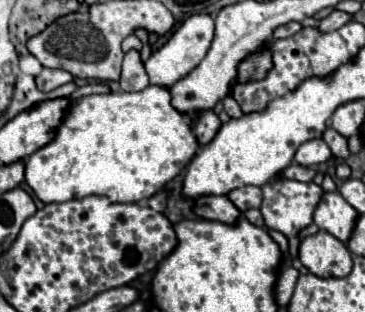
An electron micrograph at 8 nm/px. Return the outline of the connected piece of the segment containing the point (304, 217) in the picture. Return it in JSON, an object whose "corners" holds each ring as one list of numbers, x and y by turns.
{"corners":[[276,178,276,180,270,180,268,184,264,184,262,188,264,192,264,200,262,200,262,206,260,206,260,212,264,216,264,222,270,230,278,230,282,232,288,242,290,242,290,254,298,252,298,244,300,244,300,230,304,230,306,226,310,226,314,220,314,210,324,194,324,190,314,184,314,182,298,182,298,180,288,180,288,178]]}

